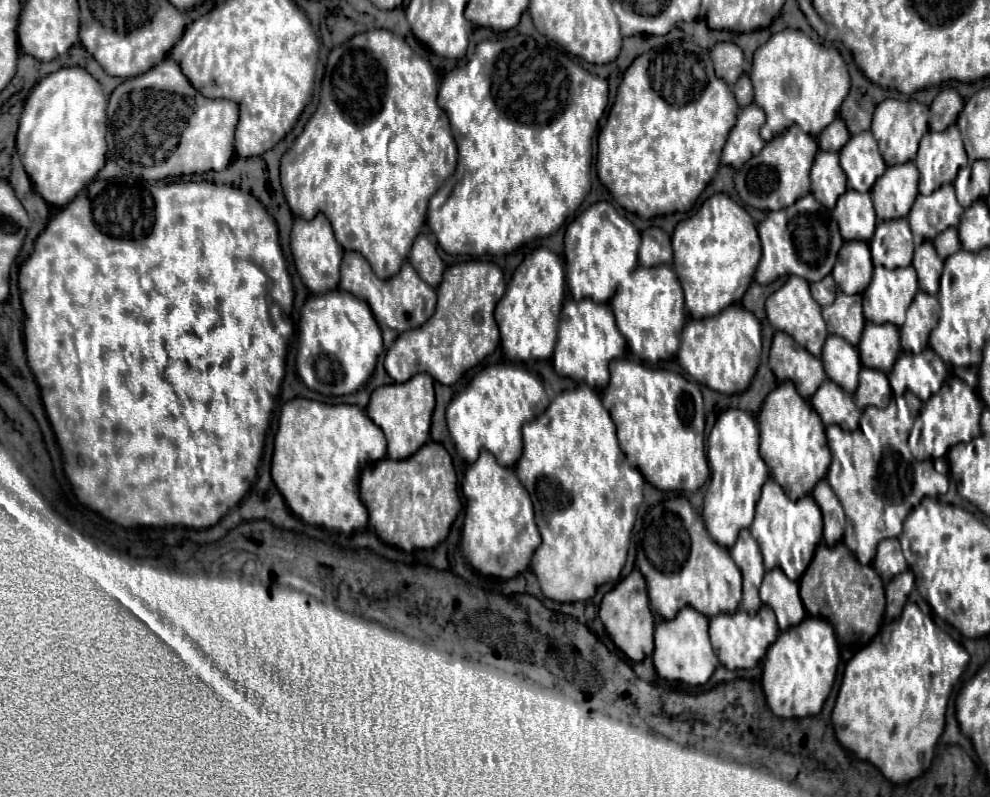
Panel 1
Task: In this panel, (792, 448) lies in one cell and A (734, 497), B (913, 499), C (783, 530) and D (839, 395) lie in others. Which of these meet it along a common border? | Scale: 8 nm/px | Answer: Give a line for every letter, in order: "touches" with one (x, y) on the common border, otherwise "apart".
A: touches (758, 448)
B: touches (829, 450)
C: touches (785, 493)
D: touches (817, 414)

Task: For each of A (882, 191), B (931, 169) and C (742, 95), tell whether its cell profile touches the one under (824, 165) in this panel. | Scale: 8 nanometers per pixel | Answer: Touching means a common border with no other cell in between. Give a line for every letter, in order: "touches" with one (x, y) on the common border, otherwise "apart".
A: apart
B: apart
C: apart

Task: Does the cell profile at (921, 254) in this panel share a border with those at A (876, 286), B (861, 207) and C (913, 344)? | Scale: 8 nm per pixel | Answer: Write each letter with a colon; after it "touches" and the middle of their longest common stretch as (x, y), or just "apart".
A: touches (916, 275)
B: apart
C: touches (927, 292)

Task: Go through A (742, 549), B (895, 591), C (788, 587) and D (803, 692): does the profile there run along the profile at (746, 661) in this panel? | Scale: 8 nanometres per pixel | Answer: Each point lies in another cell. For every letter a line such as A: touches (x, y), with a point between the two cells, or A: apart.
A: touches (748, 612)
B: apart
C: touches (774, 615)
D: touches (769, 647)

